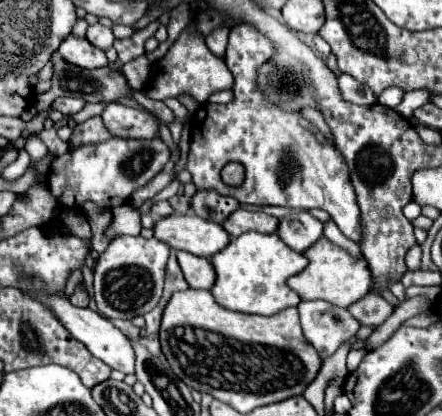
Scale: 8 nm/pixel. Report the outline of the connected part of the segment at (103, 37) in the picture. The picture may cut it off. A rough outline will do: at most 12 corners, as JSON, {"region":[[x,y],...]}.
{"region":[[89,26],[85,38],[101,50],[115,40],[111,28]]}

